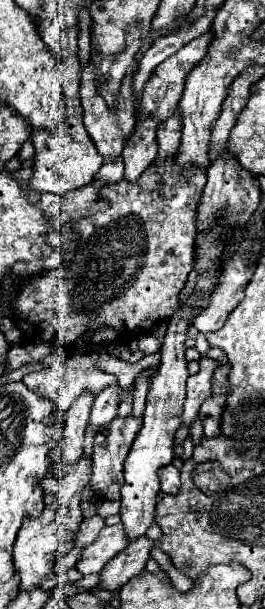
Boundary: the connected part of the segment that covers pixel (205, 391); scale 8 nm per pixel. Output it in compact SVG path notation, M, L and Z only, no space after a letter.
M203 357L201 361L201 369L197 375L191 375L187 379L187 399L185 399L185 409L183 409L183 425L189 425L199 411L199 405L211 395L211 379L215 369L219 367L219 363L215 359Z

